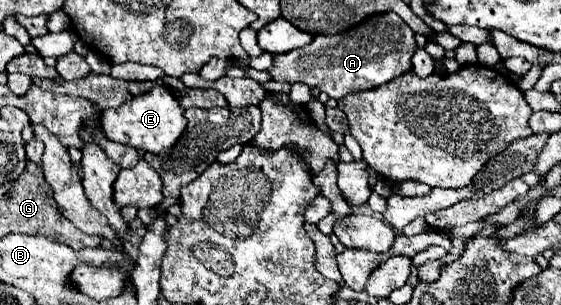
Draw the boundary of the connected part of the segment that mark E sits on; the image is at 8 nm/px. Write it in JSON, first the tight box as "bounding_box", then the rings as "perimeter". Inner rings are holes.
{"bounding_box":[101,87,187,153],"perimeter":[[[153,87],[145,95],[135,97],[129,103],[123,103],[119,109],[105,109],[101,115],[101,127],[111,141],[131,145],[139,151],[163,153],[171,151],[173,143],[177,143],[183,135],[187,123],[183,113],[185,109],[175,101],[175,97],[169,91],[165,91],[165,87]]]}

